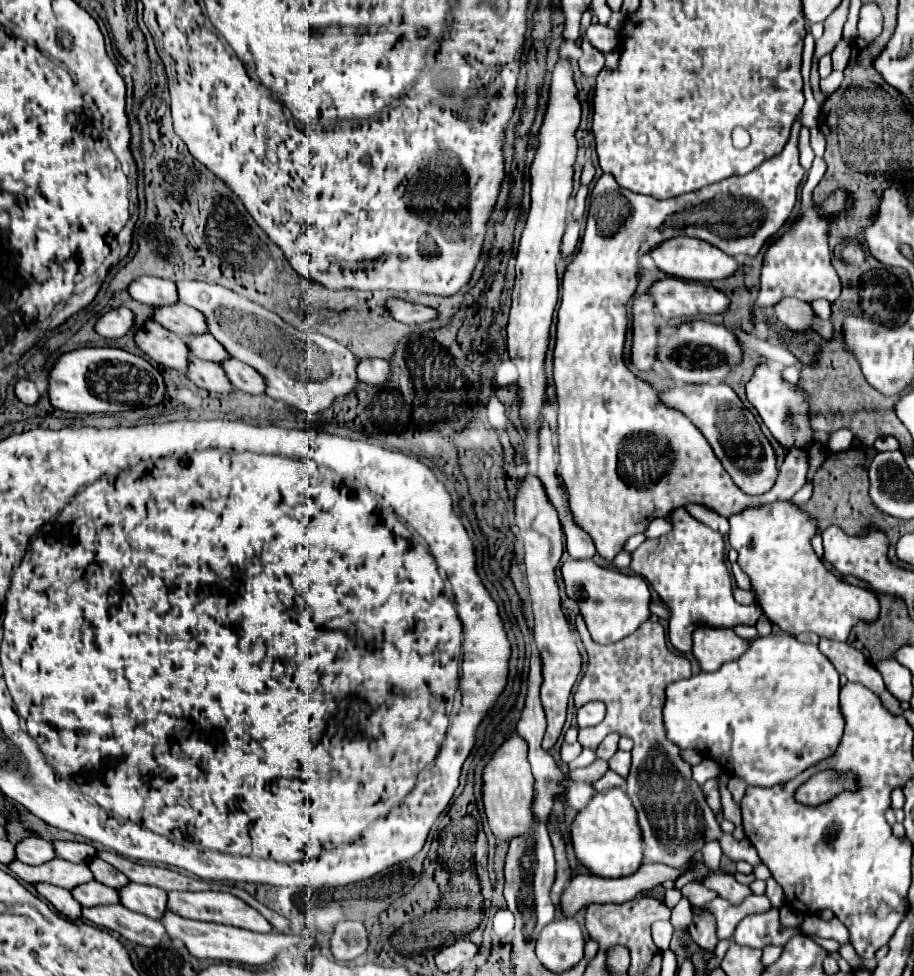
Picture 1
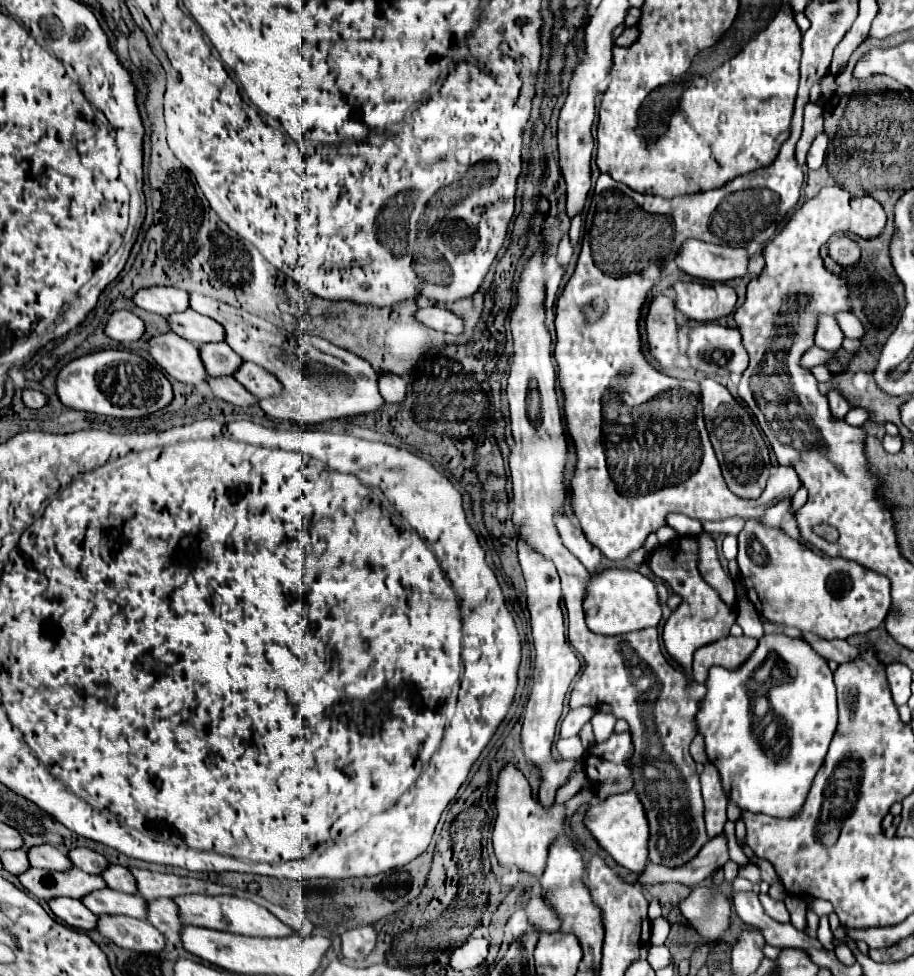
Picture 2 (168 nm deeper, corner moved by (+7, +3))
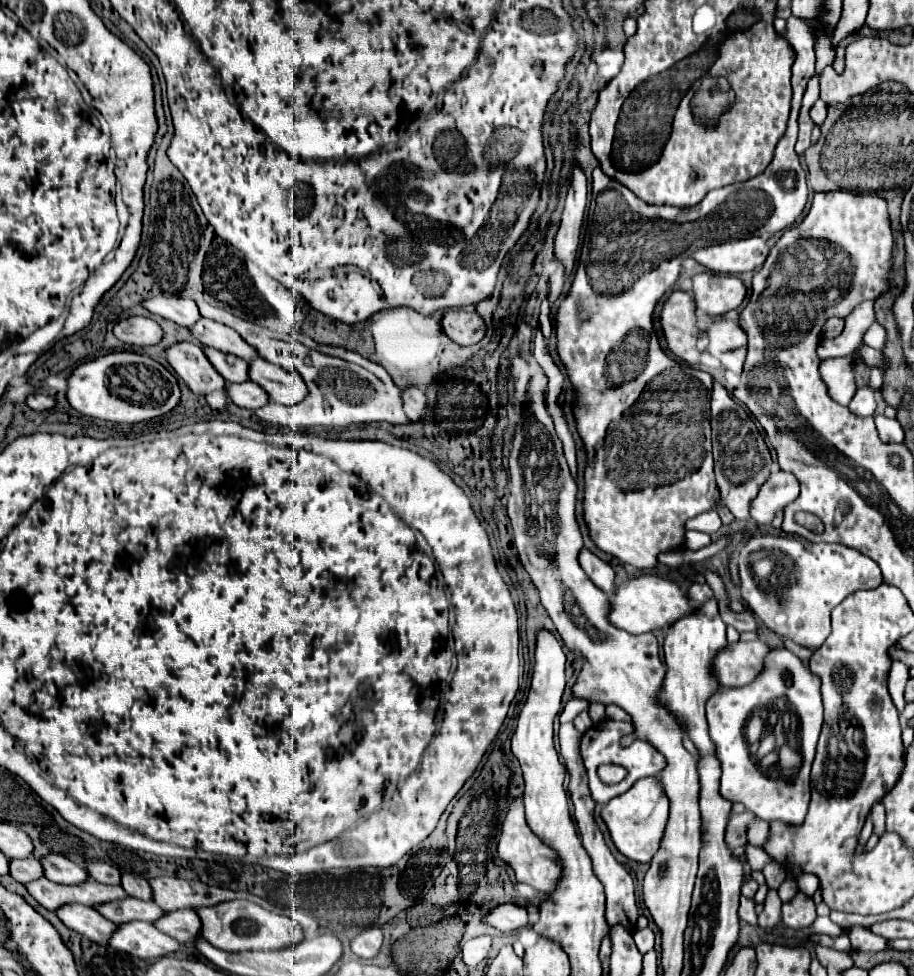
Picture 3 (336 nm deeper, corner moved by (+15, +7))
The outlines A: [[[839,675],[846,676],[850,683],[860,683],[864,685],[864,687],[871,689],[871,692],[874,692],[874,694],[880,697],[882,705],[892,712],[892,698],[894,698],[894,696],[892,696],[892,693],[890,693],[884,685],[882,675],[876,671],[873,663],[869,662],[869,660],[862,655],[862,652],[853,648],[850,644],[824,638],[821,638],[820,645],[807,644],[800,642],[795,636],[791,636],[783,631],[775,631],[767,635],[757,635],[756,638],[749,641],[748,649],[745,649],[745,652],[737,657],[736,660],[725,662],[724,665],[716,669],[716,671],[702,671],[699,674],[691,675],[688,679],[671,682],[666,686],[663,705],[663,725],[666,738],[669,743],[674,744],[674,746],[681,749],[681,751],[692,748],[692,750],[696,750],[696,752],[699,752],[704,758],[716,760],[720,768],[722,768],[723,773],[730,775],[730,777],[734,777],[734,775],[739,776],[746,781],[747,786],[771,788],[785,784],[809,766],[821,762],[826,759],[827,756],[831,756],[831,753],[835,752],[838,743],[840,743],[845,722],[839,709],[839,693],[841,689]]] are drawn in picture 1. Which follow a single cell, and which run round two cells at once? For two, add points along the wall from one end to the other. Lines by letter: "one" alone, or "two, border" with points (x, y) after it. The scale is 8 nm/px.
A: two, border (820, 645), (821, 653), (839, 674)

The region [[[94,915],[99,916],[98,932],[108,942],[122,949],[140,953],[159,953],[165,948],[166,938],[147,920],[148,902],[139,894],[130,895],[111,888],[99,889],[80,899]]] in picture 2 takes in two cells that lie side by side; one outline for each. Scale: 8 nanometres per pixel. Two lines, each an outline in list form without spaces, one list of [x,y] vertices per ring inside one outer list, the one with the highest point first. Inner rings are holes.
[[[111,888],[99,889],[80,899],[97,916],[126,916],[147,920],[148,902],[139,894],[130,895]]]
[[[121,915],[116,916],[99,916],[98,932],[108,942],[112,942],[122,949],[140,953],[159,953],[165,948],[166,938],[160,933],[155,926],[151,925],[148,920],[134,919]]]

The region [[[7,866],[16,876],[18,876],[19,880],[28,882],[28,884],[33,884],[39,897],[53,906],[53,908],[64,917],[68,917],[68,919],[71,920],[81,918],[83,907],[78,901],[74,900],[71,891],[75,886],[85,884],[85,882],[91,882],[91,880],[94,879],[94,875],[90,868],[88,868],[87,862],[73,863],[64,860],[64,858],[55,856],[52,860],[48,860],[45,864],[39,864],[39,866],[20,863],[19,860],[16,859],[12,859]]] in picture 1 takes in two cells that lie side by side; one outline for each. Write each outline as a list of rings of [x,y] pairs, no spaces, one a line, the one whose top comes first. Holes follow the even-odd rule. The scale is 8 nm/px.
[[[58,856],[39,866],[20,863],[16,859],[12,859],[7,866],[19,880],[28,884],[50,883],[68,891],[94,879],[87,862],[73,863]]]
[[[36,883],[34,888],[36,888],[41,899],[53,906],[64,917],[68,917],[71,920],[81,918],[83,907],[78,901],[74,900],[71,891],[50,883]]]

